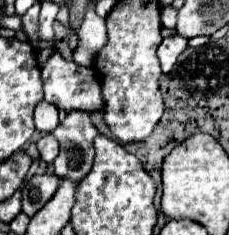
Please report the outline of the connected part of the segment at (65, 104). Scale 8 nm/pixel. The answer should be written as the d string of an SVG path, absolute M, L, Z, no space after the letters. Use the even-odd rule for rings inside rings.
M55 49L53 55L45 61L41 67L41 79L43 79L43 91L45 101L53 103L55 107L63 111L79 109L79 111L97 111L103 109L103 95L101 95L101 81L89 67L81 67L77 63L69 63L61 57L61 53Z

